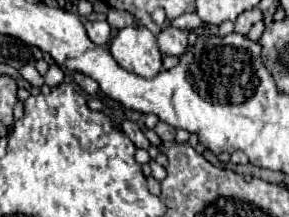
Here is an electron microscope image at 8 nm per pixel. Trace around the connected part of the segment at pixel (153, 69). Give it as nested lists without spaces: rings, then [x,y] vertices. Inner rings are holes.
[[[129,26],[119,30],[111,42],[109,52],[125,70],[141,76],[155,78],[161,72],[161,52],[157,48],[157,36],[145,26]]]

